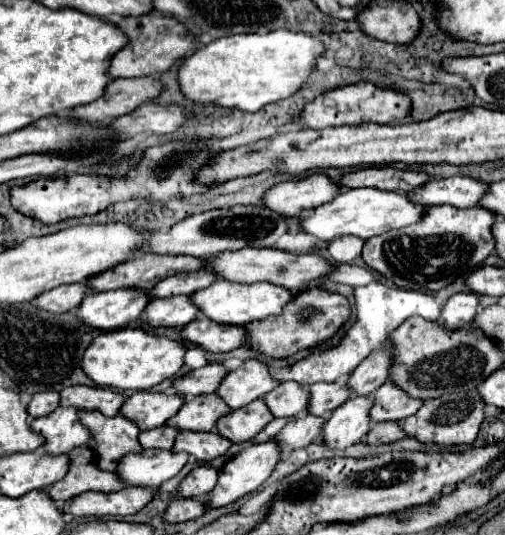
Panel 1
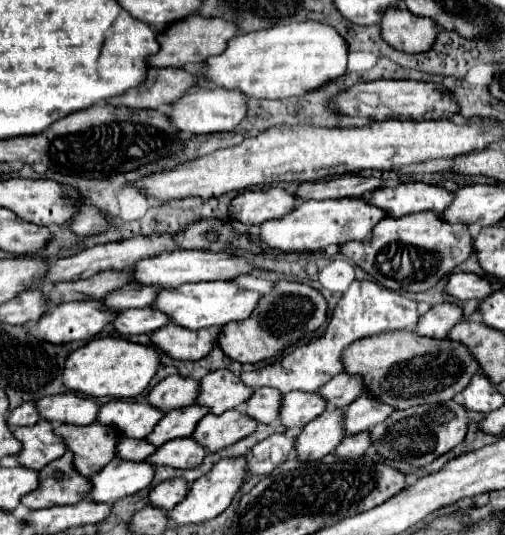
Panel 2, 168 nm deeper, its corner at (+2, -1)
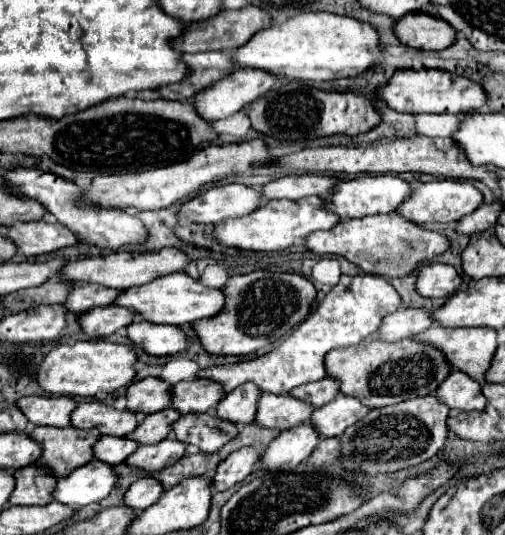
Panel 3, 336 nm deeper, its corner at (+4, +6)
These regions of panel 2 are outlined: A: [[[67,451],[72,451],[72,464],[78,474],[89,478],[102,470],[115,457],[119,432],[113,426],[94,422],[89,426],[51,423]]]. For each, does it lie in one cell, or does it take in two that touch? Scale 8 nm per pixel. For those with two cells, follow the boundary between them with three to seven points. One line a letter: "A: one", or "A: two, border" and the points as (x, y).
A: one

